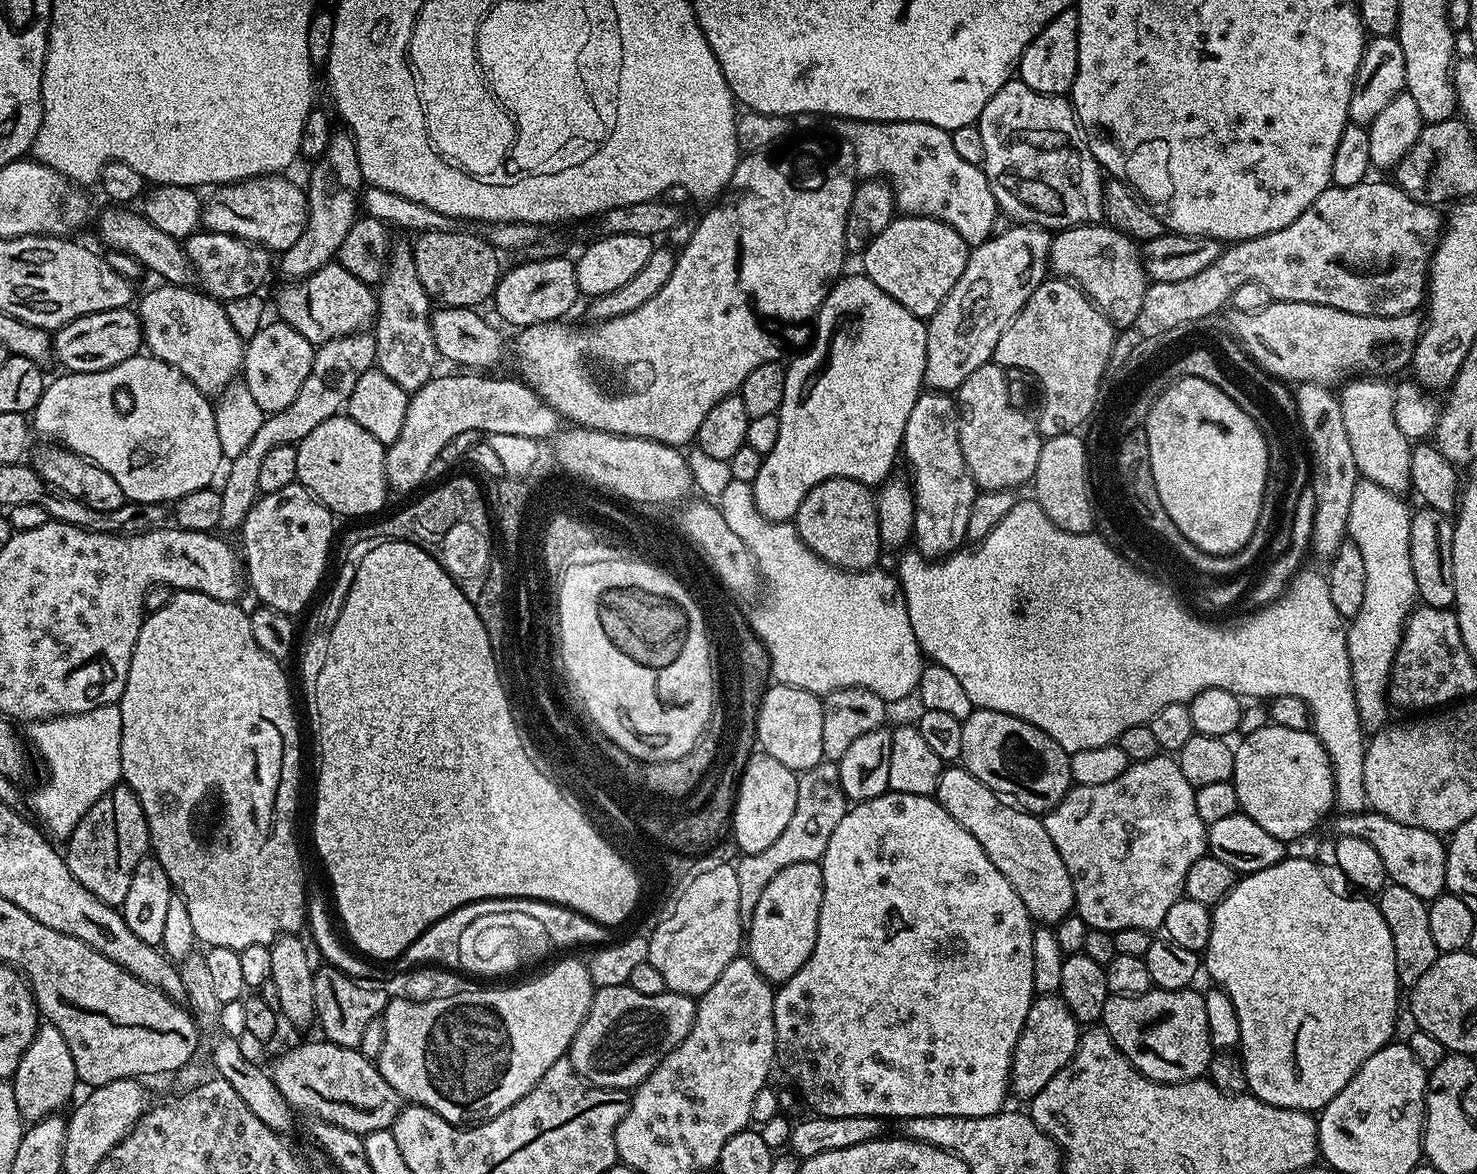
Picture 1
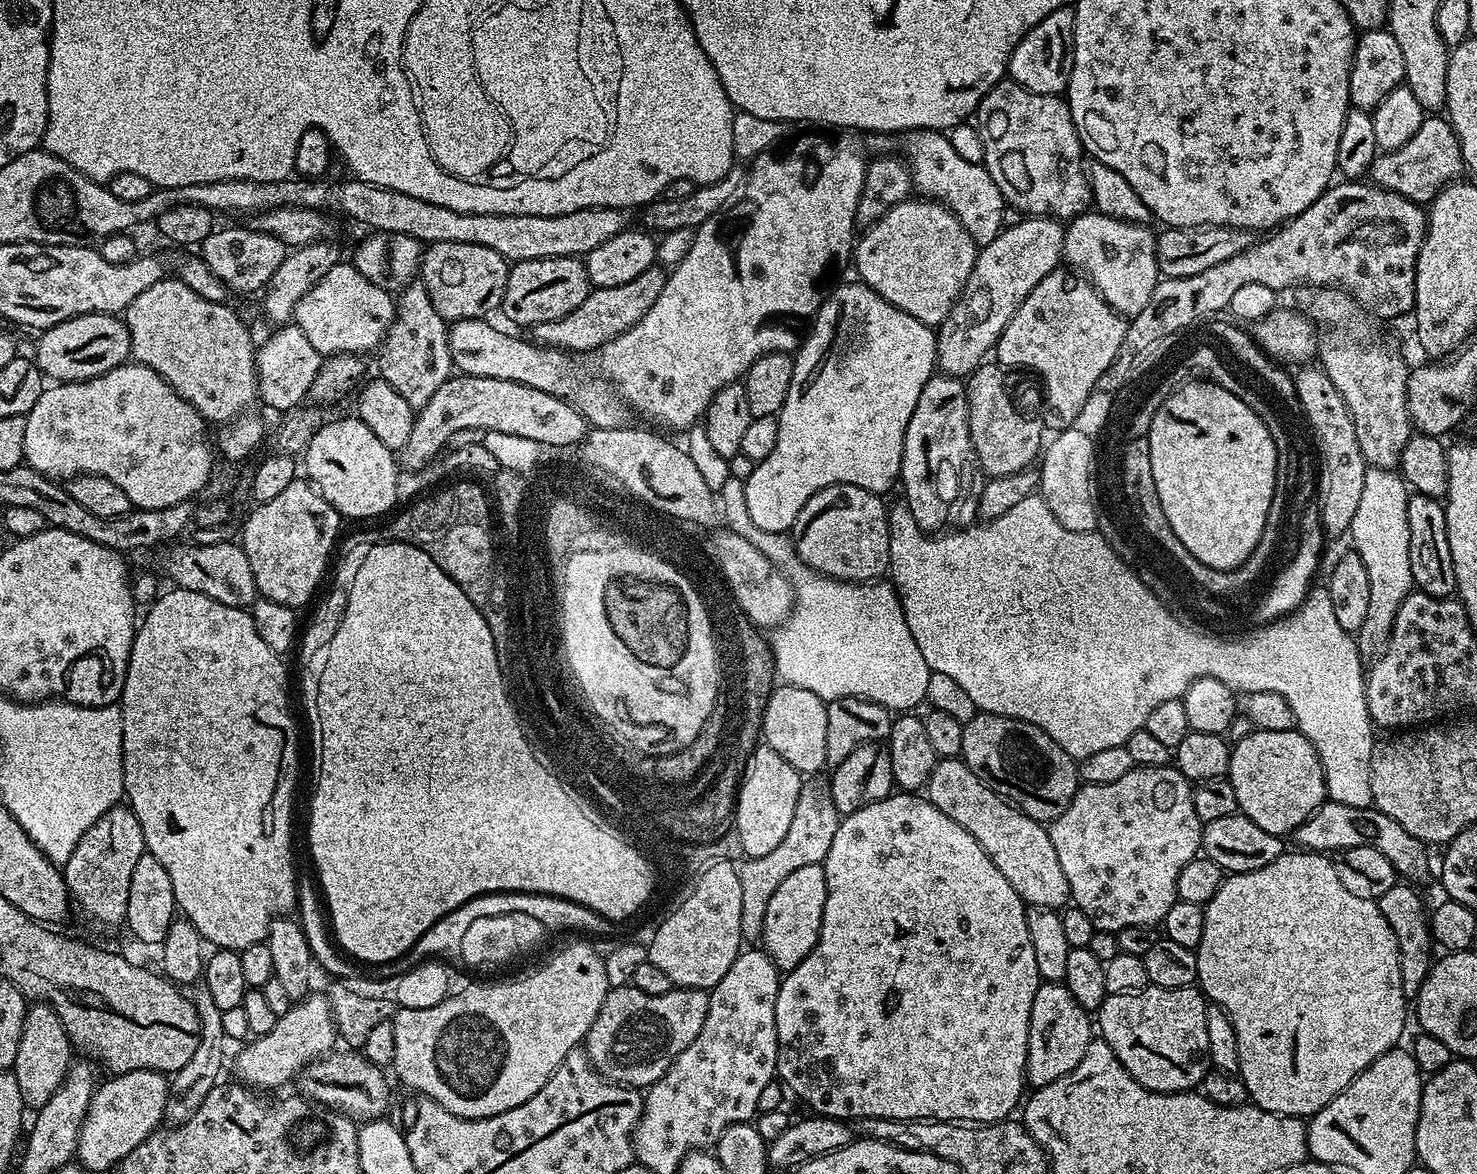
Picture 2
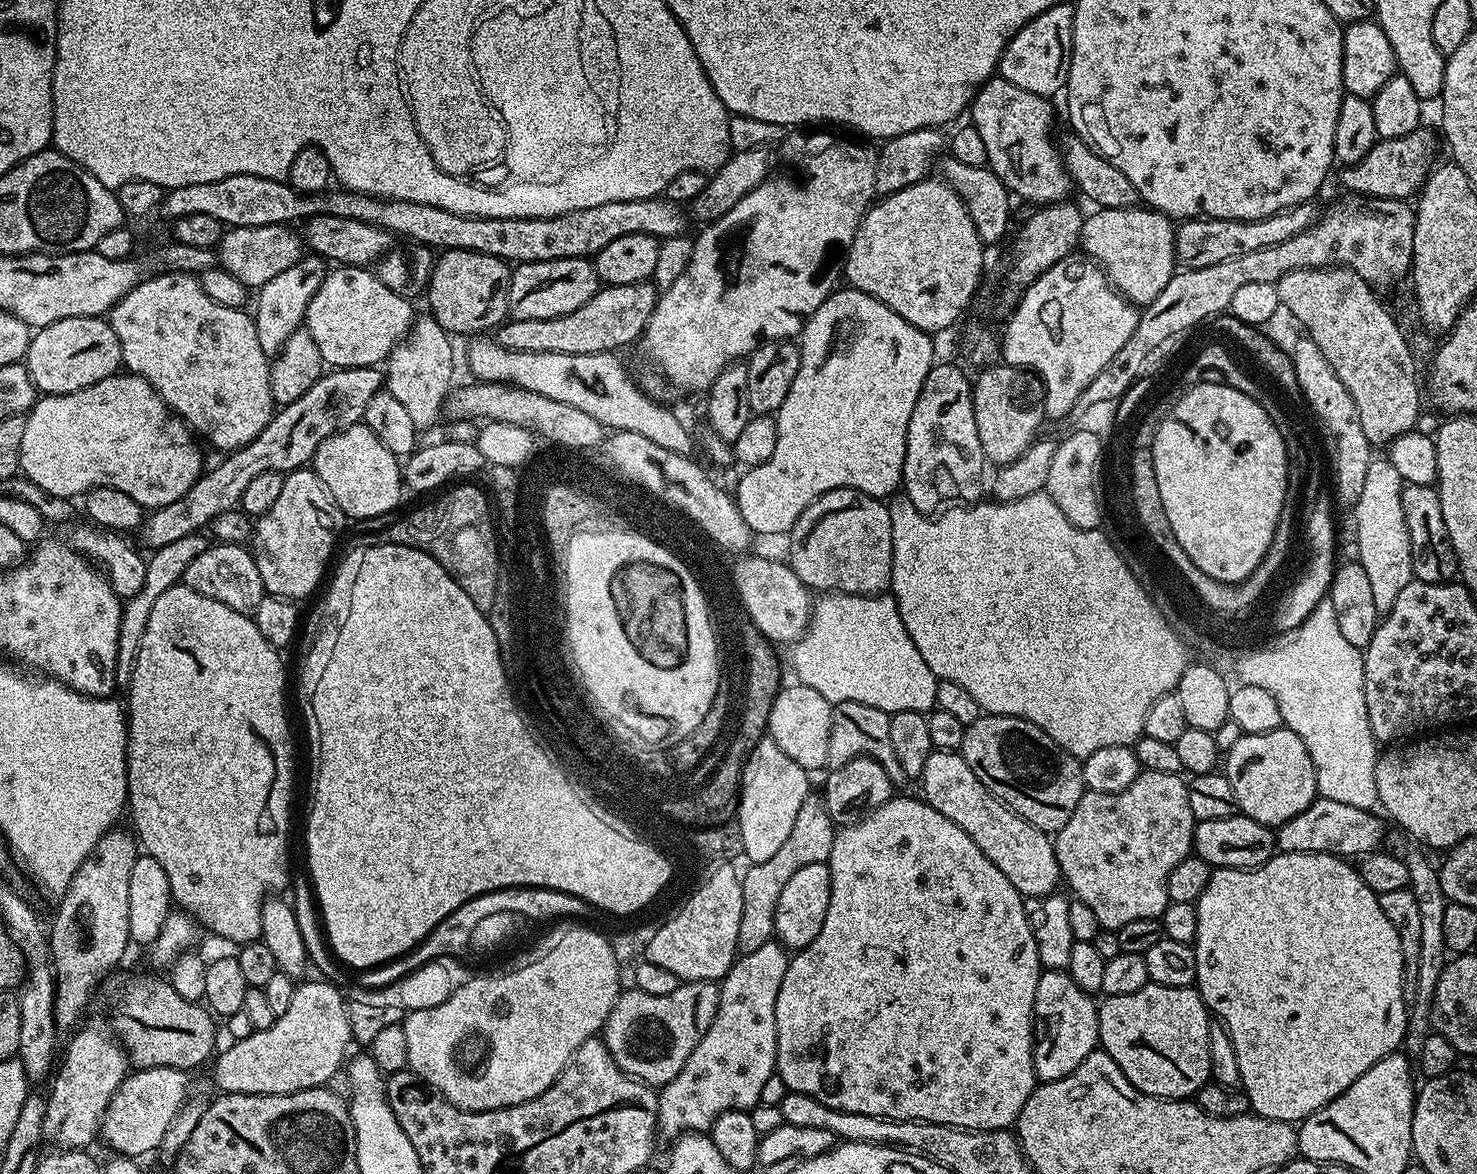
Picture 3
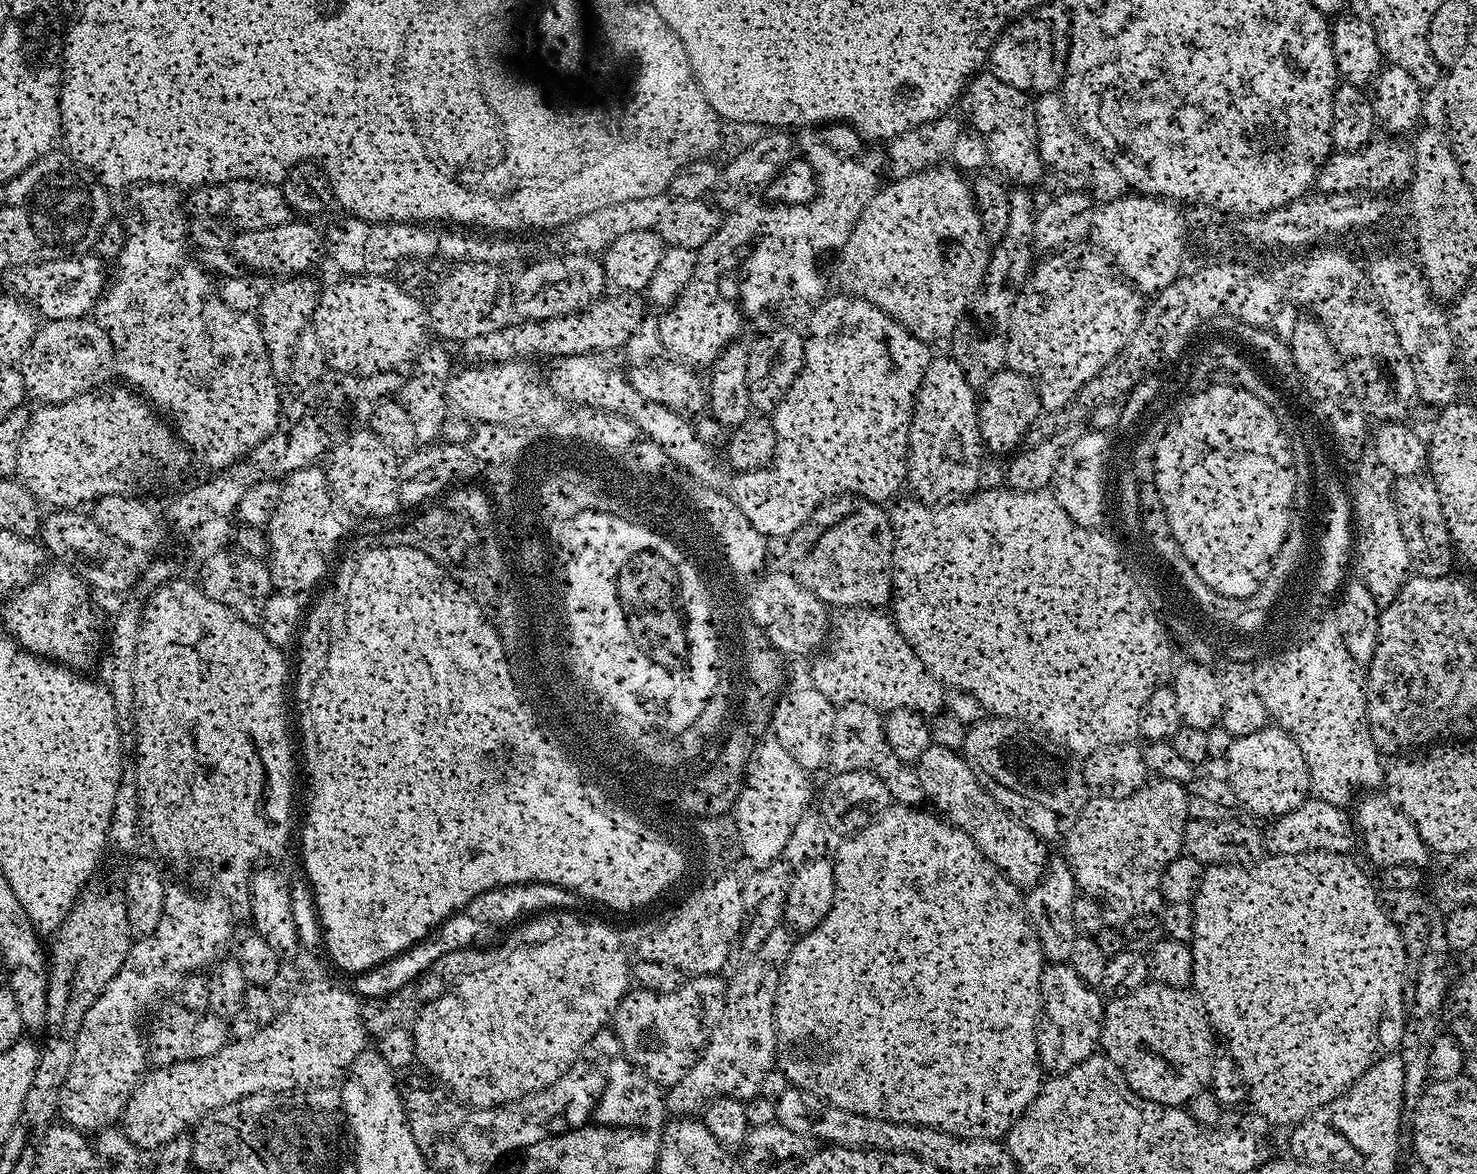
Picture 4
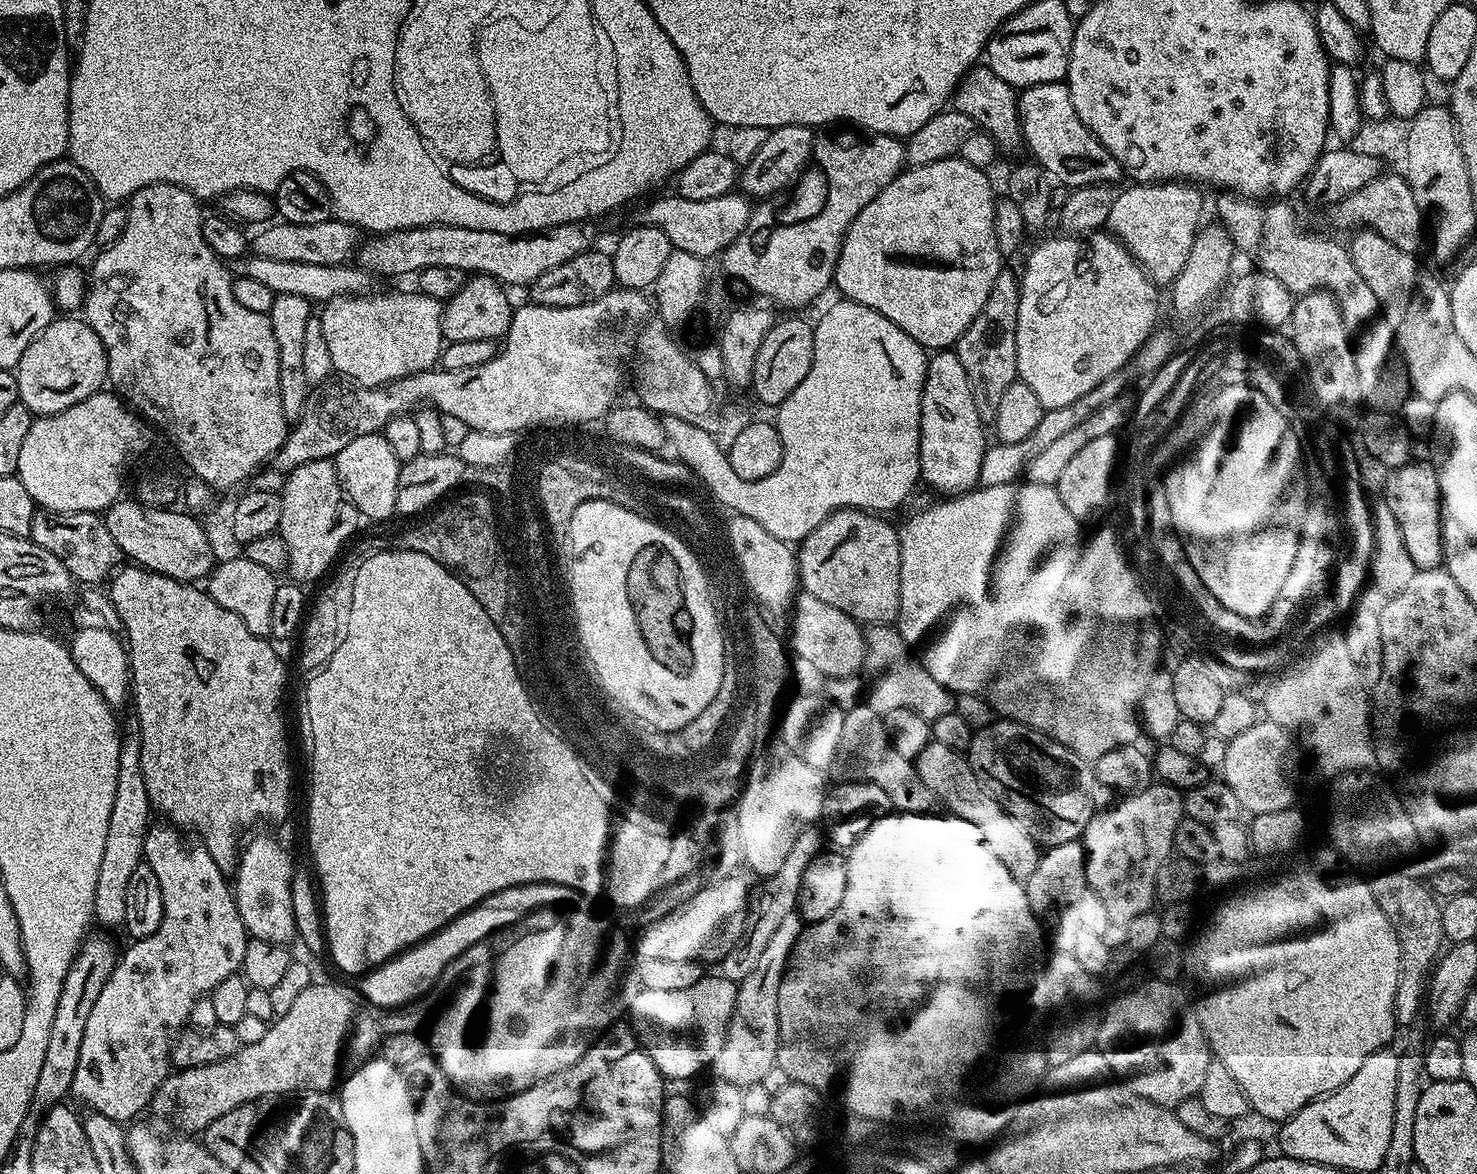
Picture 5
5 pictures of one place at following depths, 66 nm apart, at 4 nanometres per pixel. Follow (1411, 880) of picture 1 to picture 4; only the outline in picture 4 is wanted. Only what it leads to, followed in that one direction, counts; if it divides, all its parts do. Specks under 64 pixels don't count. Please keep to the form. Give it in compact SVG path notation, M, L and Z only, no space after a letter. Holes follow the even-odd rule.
M1315 798L1304 800L1302 806L1290 810L1290 814L1282 814L1267 821L1268 828L1263 829L1265 853L1274 856L1303 852L1351 853L1351 848L1358 844L1358 832L1353 817L1346 813L1344 808L1330 802Z

